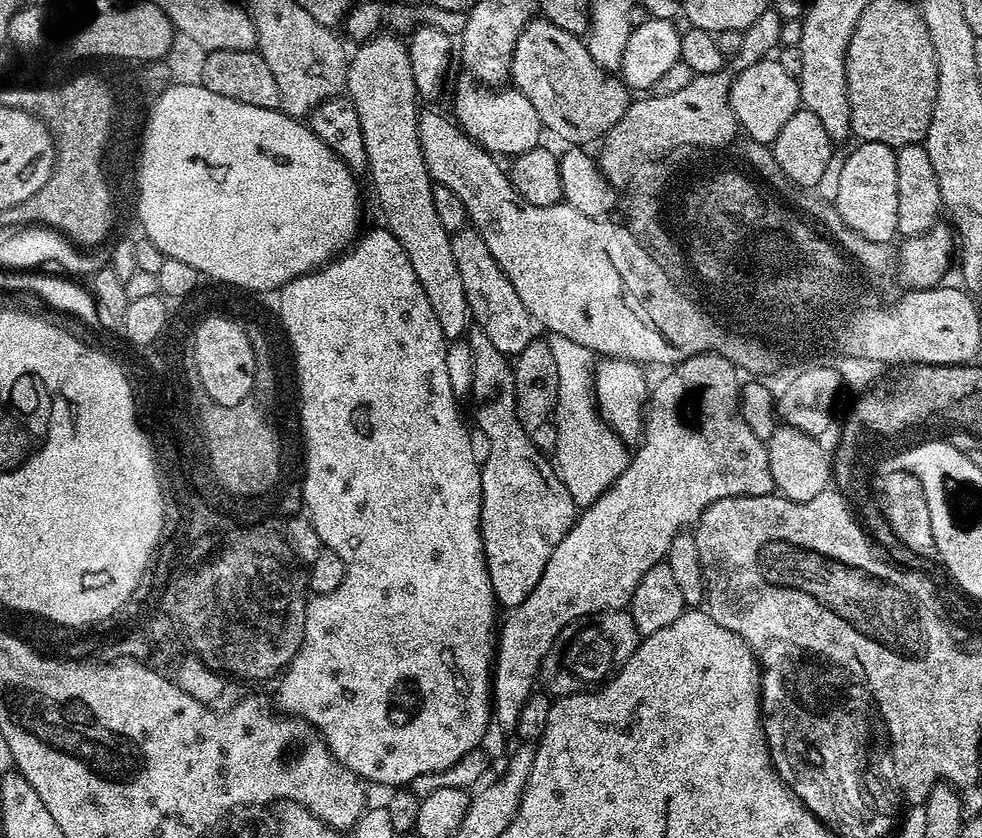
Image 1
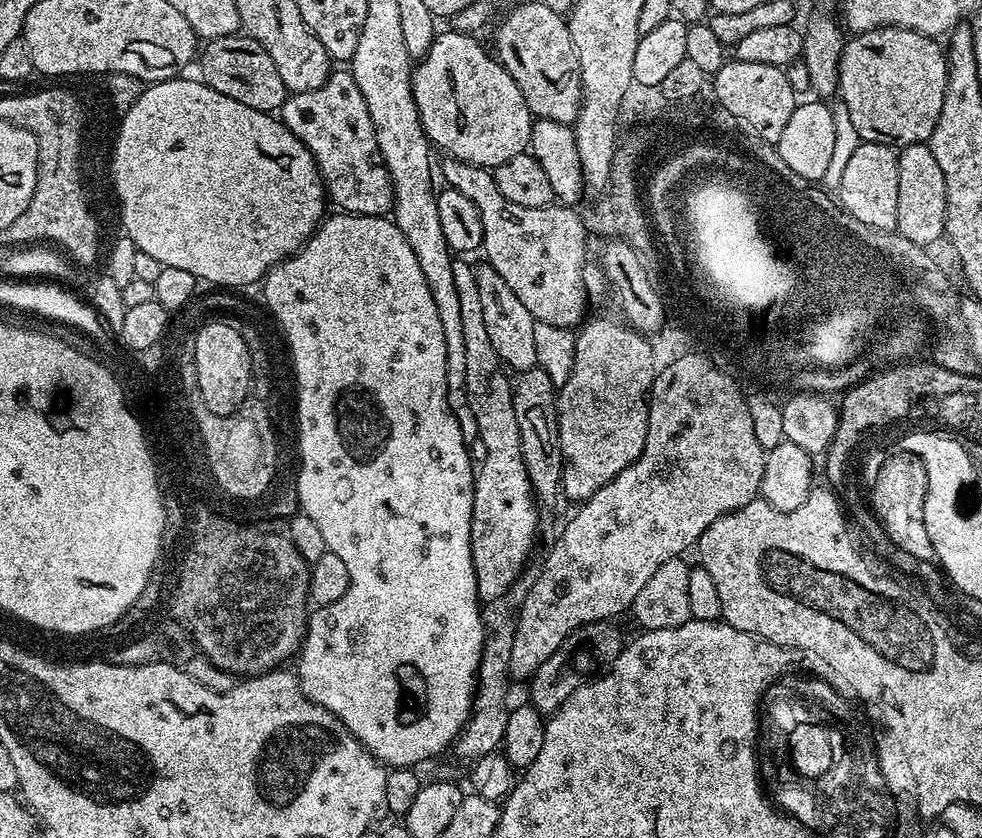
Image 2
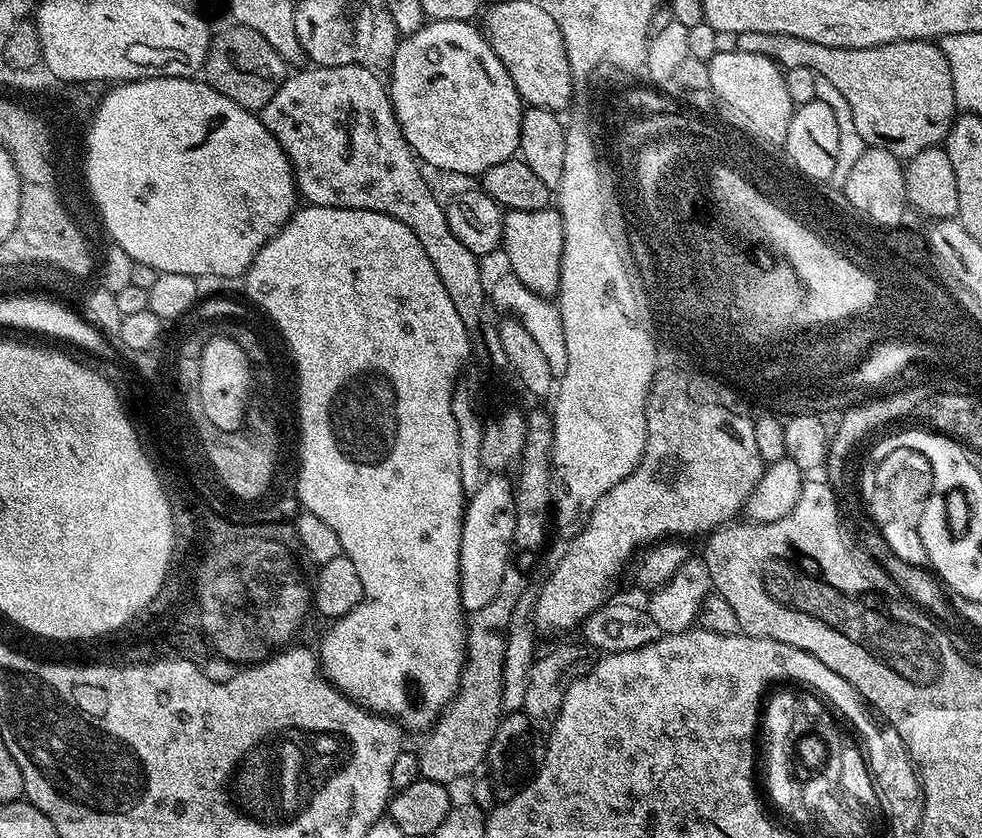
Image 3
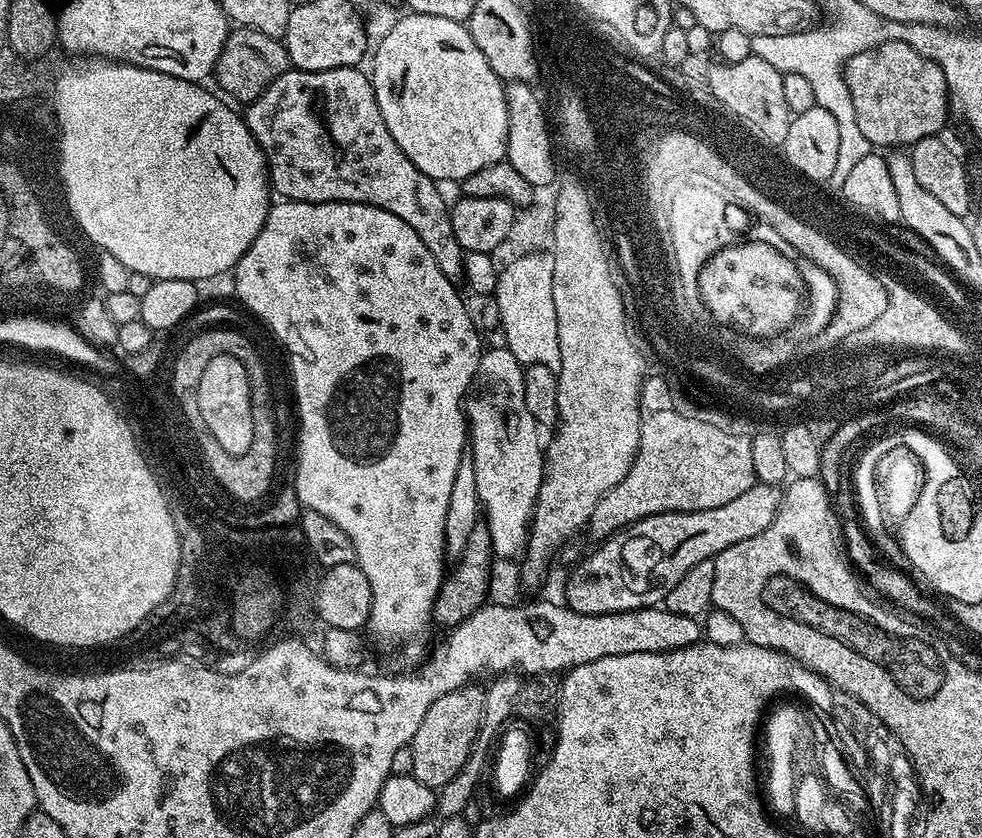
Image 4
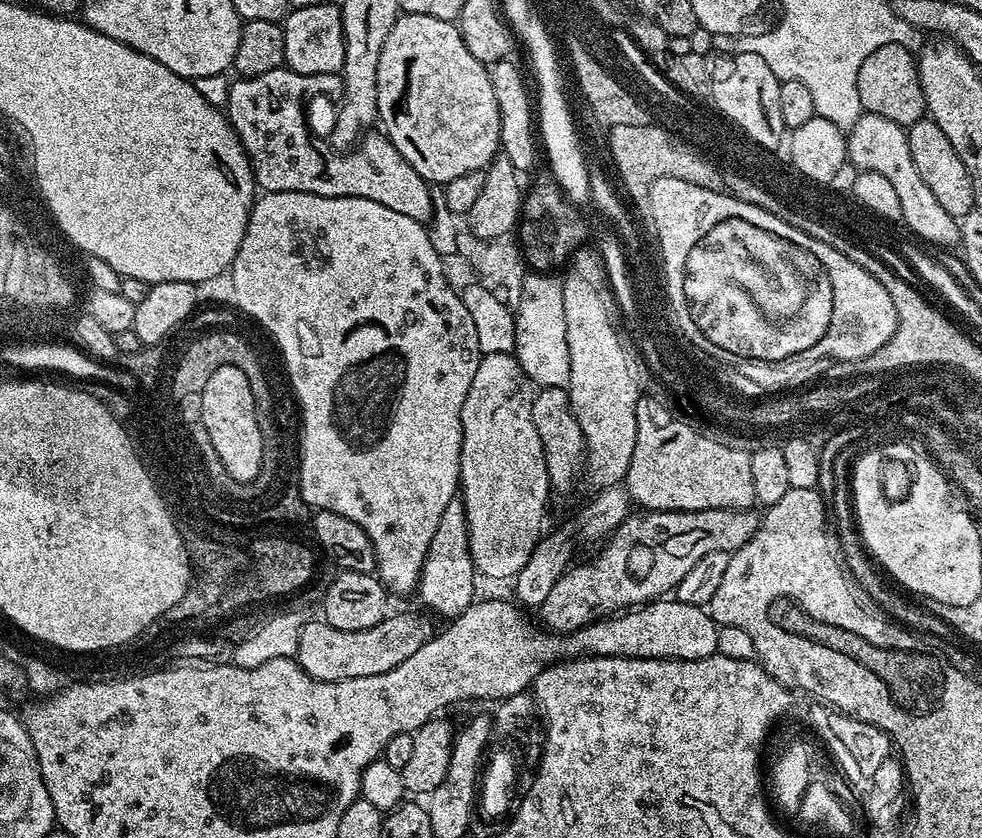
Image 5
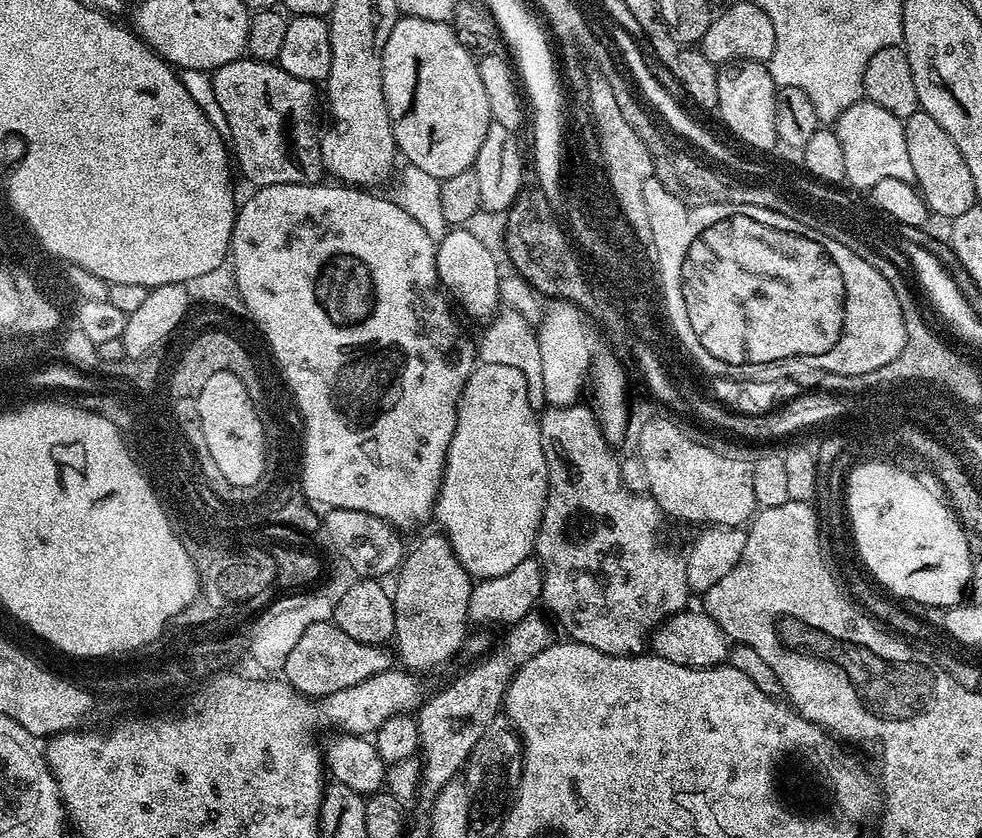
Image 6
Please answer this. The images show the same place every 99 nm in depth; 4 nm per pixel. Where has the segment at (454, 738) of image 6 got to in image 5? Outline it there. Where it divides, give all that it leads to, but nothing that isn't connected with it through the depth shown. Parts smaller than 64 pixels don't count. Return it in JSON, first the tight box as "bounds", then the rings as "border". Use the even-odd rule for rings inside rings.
{"bounds":[538,508,761,634],"border":[[[715,508],[714,510],[698,510],[697,512],[653,512],[651,510],[633,511],[622,522],[622,526],[618,526],[618,530],[614,530],[607,540],[603,541],[600,553],[593,560],[588,560],[585,564],[577,563],[575,566],[569,567],[568,571],[562,574],[562,578],[558,578],[558,582],[551,587],[550,594],[546,600],[538,607],[540,614],[539,623],[543,625],[549,632],[563,634],[565,632],[577,632],[579,628],[584,628],[592,621],[607,617],[609,614],[619,613],[621,610],[631,609],[633,606],[647,604],[653,600],[659,600],[667,597],[669,594],[675,593],[678,582],[682,582],[682,578],[686,578],[688,571],[694,566],[694,562],[699,562],[701,558],[706,558],[706,554],[711,552],[733,553],[740,549],[754,536],[760,525],[761,515],[753,509],[731,509],[731,508]]]}

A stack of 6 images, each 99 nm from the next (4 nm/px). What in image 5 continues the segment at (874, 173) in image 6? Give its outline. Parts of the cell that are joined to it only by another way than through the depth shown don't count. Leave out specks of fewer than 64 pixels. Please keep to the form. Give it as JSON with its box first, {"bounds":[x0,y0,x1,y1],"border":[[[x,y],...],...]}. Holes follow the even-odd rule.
{"bounds":[847,112,960,246],"border":[[[864,112],[858,122],[847,133],[848,160],[853,169],[861,172],[877,172],[887,178],[890,186],[898,193],[898,202],[902,206],[902,224],[913,232],[913,237],[921,236],[929,240],[932,246],[956,246],[960,243],[960,225],[957,217],[946,214],[946,210],[934,198],[934,194],[926,182],[922,182],[918,170],[914,166],[914,158],[910,158],[910,142],[905,125],[890,122],[890,118],[882,118],[873,112]]]}

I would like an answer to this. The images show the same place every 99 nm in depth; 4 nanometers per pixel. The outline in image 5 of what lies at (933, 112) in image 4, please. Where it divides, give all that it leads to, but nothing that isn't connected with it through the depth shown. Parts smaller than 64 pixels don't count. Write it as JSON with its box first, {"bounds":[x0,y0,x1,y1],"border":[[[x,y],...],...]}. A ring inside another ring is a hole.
{"bounds":[858,44,925,126],"border":[[[902,44],[878,46],[878,50],[862,62],[862,70],[858,70],[858,98],[864,112],[890,118],[890,122],[911,126],[925,119],[924,91],[913,49]]]}

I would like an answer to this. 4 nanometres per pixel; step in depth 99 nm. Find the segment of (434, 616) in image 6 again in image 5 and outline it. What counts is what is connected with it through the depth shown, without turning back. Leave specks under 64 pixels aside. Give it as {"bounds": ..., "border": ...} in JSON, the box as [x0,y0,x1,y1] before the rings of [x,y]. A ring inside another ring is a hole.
{"bounds":[419,496,477,617],"border":[[[457,496],[446,506],[445,513],[439,518],[438,527],[430,540],[430,547],[419,576],[420,600],[429,608],[425,609],[437,617],[461,616],[474,603],[474,597],[477,595],[475,579],[477,580],[477,577],[469,546],[469,526],[466,522],[465,506],[463,499]]]}

